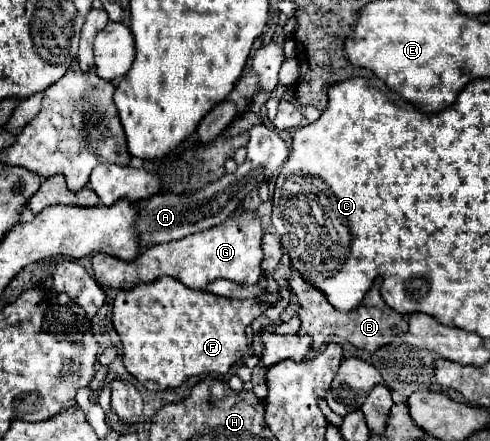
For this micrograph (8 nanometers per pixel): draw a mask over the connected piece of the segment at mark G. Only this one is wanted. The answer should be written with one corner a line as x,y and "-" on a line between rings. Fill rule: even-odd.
243,208
243,212
231,214
225,224
213,226
213,230
205,230
205,234
193,234
193,238
181,238
181,242
151,246
133,262
123,262
99,252
91,258
91,266
95,280
101,286
111,286
117,290
131,290
133,286
153,282
163,274
173,276
191,288
205,288
217,278
225,278
237,284
257,284
257,280
263,276
261,238
263,232
257,214

